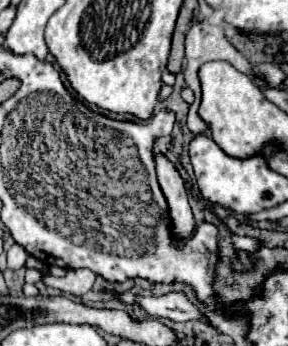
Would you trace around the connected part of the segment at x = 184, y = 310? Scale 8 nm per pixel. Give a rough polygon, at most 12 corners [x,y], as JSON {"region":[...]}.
{"region":[[179,292],[165,296],[113,296],[139,304],[153,318],[187,322],[201,318],[197,308]]}

